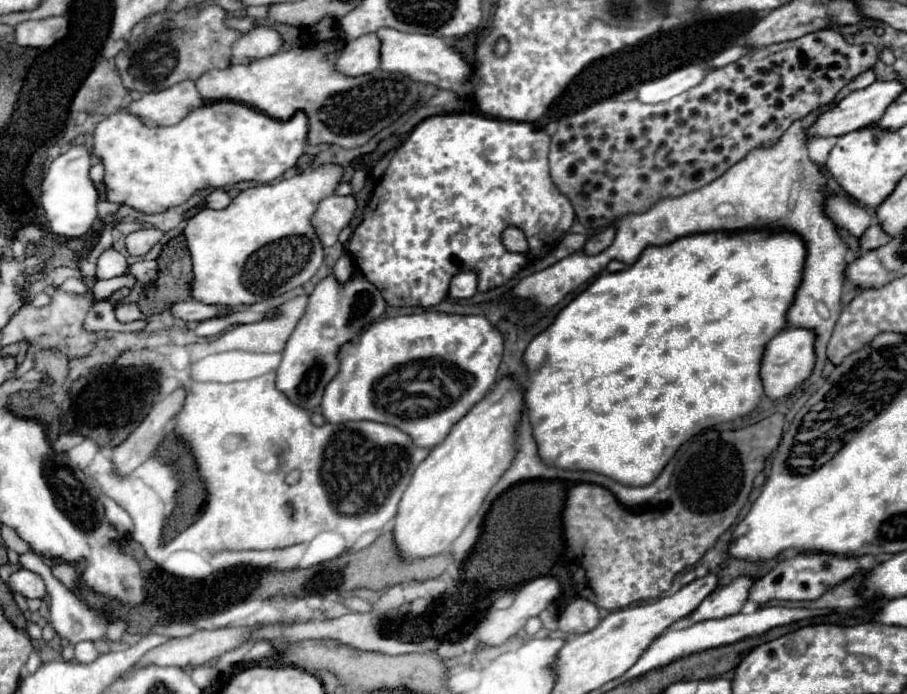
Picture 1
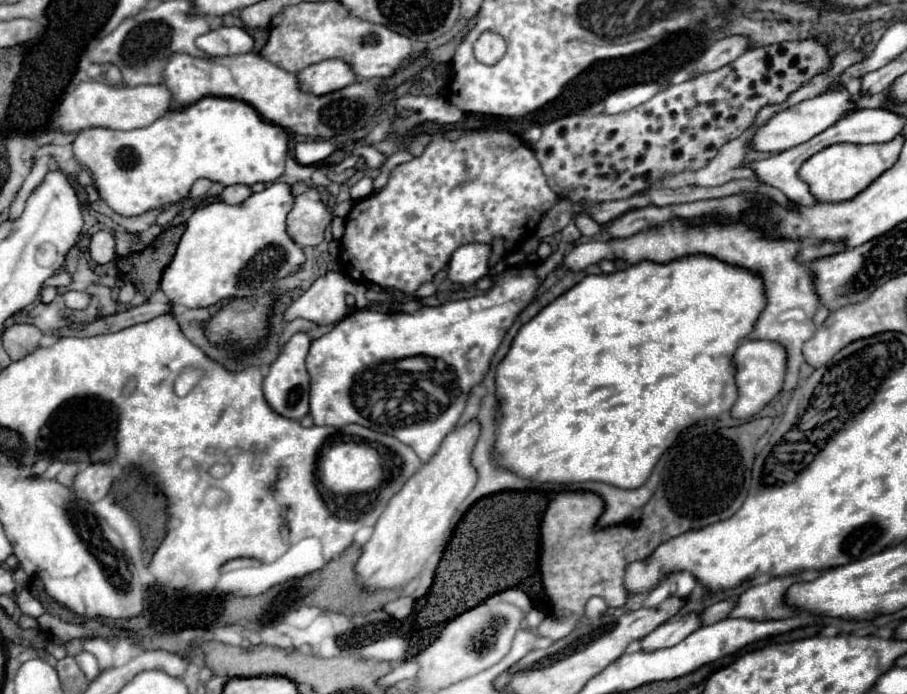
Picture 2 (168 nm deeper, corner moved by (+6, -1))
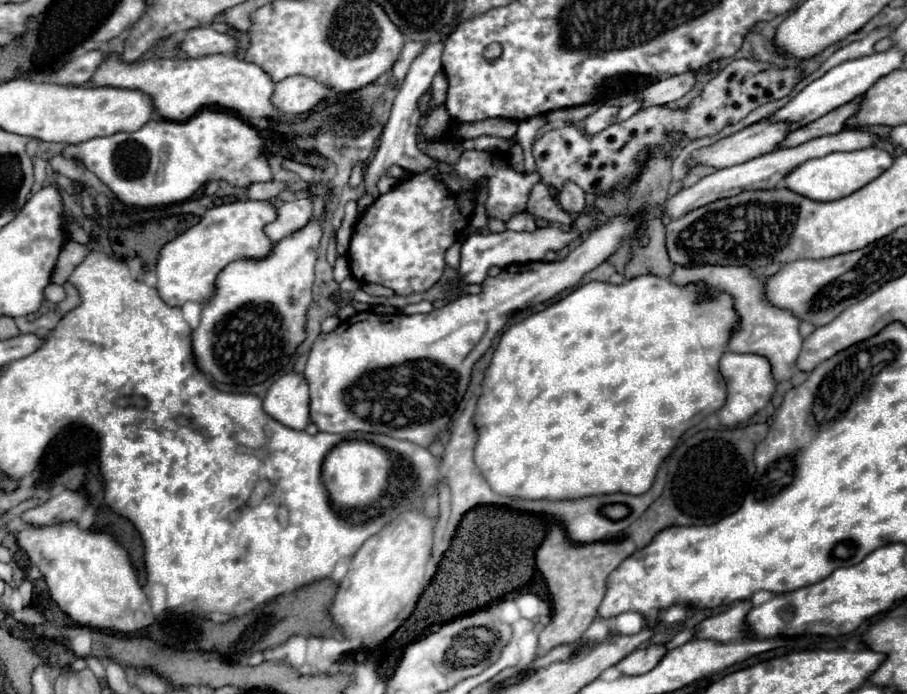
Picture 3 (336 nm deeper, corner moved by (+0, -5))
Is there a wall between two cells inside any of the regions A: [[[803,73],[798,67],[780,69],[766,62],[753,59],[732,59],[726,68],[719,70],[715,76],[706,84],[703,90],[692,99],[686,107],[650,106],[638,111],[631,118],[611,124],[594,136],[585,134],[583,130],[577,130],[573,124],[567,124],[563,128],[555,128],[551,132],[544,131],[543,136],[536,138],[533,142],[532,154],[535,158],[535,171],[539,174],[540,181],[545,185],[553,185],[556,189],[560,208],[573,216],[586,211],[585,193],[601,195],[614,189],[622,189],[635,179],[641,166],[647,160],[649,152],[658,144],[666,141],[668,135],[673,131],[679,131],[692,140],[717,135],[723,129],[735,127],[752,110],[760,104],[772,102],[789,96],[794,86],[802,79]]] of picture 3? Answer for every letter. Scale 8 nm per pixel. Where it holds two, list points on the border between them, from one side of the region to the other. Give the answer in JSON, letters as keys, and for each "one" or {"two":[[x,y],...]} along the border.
{"A":{"two":[[556,192],[566,180],[570,179],[584,193]]}}

